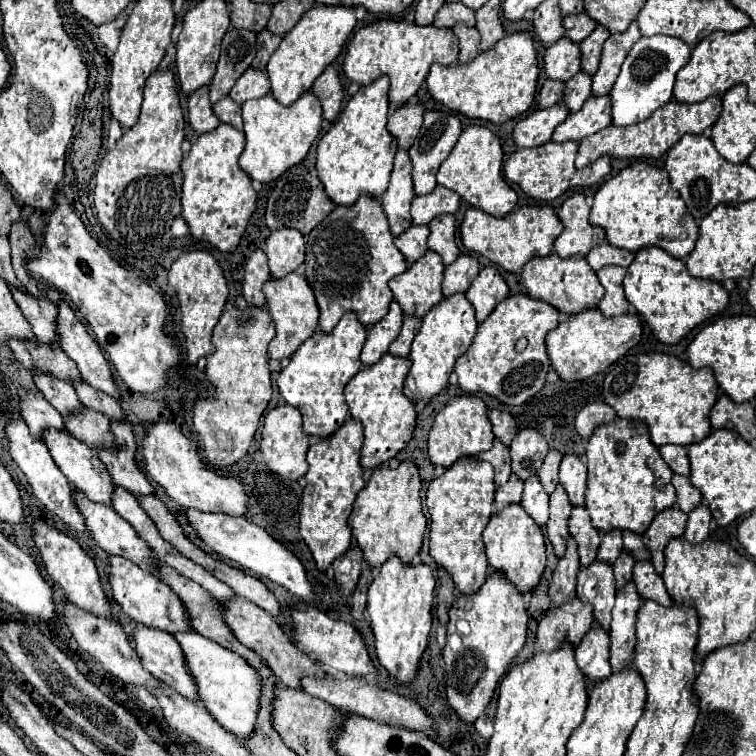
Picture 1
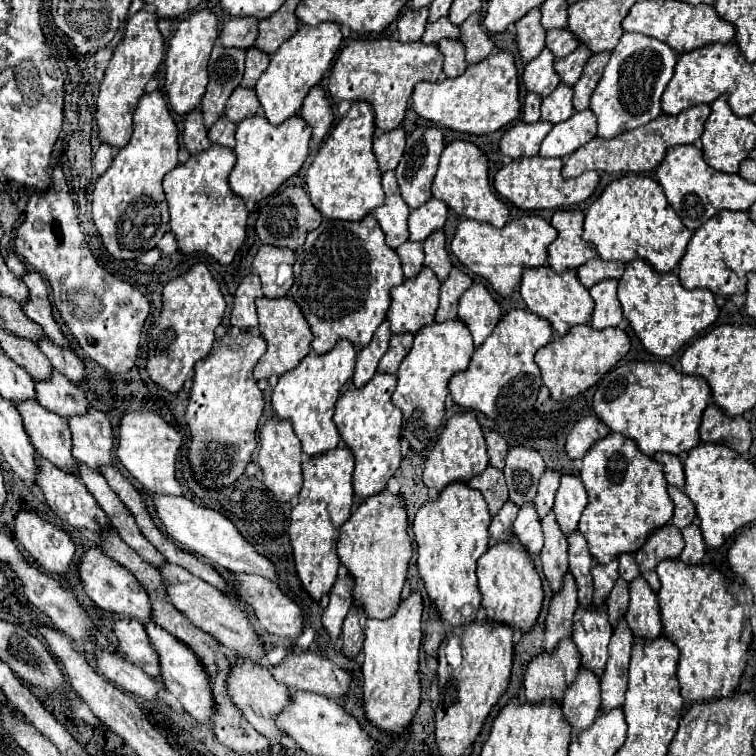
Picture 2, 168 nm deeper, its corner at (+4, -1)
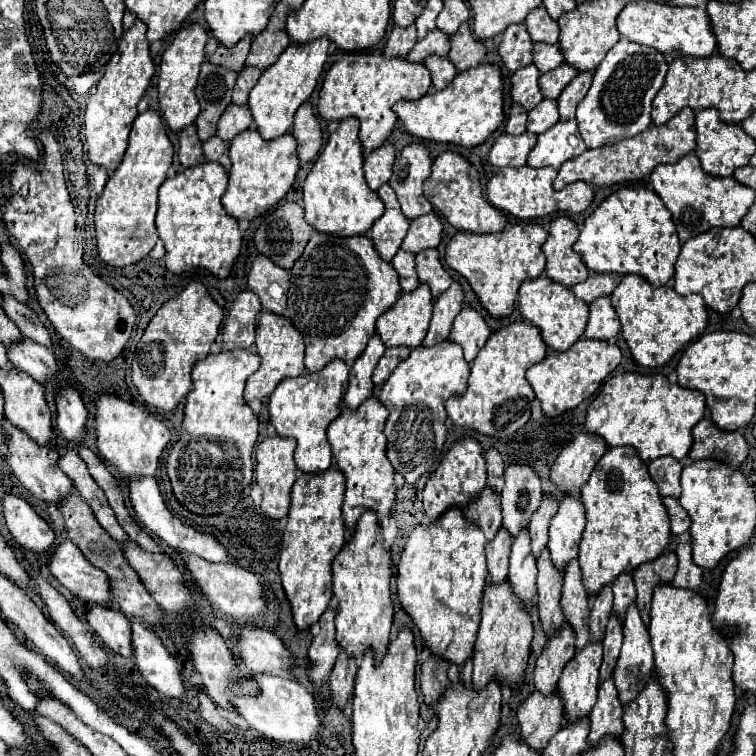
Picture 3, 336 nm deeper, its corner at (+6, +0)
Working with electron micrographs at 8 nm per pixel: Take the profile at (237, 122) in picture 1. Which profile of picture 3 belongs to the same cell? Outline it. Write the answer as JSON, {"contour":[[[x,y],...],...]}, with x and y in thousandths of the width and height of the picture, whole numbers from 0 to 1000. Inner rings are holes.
{"contour":[[[282,180],[282,183],[276,183],[269,190],[269,201],[271,201],[271,209],[276,214],[287,214],[298,225],[303,225],[303,220],[306,220],[306,212],[303,212],[303,188],[295,188],[292,183]]]}

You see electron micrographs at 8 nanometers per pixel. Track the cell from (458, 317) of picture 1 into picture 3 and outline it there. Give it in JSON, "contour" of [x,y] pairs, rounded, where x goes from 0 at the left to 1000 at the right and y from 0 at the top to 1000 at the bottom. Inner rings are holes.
{"contour":[[[589,450],[570,460],[546,460],[544,471],[530,479],[499,516],[499,529],[515,542],[507,569],[512,577],[512,606],[538,640],[549,643],[560,627],[578,622],[591,582],[589,532],[615,521],[618,497],[620,481],[612,474],[610,458]]]}

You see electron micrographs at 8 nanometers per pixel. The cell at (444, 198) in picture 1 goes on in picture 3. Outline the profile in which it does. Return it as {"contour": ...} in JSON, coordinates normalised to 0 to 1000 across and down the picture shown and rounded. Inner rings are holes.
{"contour":[[[575,280],[549,288],[544,291],[541,307],[530,328],[544,336],[554,336],[557,331],[565,331],[565,328],[578,328],[583,320],[583,304],[586,304],[586,296]]]}

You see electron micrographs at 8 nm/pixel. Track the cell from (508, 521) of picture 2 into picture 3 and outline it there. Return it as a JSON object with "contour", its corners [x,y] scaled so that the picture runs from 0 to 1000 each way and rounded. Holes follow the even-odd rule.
{"contour":[[[665,701],[657,704],[657,712],[644,720],[644,751],[647,751],[647,767],[652,772],[663,772],[671,765],[671,743],[673,743],[673,728],[679,714],[673,714]]]}

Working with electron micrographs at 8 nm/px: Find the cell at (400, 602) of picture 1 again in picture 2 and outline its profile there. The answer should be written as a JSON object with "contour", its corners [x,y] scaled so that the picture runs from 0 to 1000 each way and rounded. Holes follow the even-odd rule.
{"contour":[[[544,782],[515,819],[483,819],[480,848],[480,922],[483,946],[499,962],[515,970],[533,970],[554,935],[554,856],[557,856],[557,811],[560,792],[554,782]]]}

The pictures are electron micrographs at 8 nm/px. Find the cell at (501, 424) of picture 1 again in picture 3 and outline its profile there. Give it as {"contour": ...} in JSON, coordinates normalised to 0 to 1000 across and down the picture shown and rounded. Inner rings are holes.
{"contour":[[[657,595],[642,598],[642,608],[644,608],[644,643],[655,653],[663,653],[663,648],[665,648],[665,622],[668,622],[665,608],[663,608]]]}

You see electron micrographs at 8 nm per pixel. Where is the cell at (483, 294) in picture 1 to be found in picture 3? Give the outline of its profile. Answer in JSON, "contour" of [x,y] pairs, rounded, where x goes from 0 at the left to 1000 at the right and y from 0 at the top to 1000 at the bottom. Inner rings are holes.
{"contour":[[[615,405],[599,426],[594,450],[607,455],[615,463],[615,476],[618,479],[626,479],[631,466],[642,458],[647,444],[649,444],[649,437],[644,434],[639,418],[631,415],[626,407]]]}

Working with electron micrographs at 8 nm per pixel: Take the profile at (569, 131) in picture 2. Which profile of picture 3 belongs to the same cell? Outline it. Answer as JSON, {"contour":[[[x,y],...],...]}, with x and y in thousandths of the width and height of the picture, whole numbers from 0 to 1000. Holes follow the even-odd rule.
{"contour":[[[737,161],[726,175],[710,180],[710,193],[702,198],[697,220],[702,222],[742,222],[745,214],[771,204],[776,198],[774,188],[763,177],[763,161]]]}

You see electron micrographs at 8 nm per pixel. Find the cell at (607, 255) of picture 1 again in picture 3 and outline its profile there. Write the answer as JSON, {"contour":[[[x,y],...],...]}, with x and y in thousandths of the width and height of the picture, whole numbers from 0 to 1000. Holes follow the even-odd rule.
{"contour":[[[779,362],[774,373],[766,373],[763,378],[758,378],[758,389],[774,402],[782,402],[795,392],[808,392],[811,381],[819,373],[821,368],[816,368],[816,362]]]}

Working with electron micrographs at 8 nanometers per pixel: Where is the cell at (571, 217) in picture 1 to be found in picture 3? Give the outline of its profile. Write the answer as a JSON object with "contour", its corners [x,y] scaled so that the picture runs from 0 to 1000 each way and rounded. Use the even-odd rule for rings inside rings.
{"contour":[[[739,286],[729,294],[726,315],[718,323],[718,333],[724,339],[721,365],[750,381],[771,373],[779,365],[779,357],[774,357],[769,339],[755,328],[763,315],[766,304],[761,294],[750,286]]]}

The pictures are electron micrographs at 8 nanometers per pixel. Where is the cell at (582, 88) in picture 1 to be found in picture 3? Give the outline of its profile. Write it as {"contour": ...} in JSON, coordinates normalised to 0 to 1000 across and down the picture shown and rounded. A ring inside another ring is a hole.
{"contour":[[[718,132],[710,143],[700,146],[697,151],[697,172],[705,177],[716,177],[726,172],[731,164],[737,164],[739,148],[734,132]]]}

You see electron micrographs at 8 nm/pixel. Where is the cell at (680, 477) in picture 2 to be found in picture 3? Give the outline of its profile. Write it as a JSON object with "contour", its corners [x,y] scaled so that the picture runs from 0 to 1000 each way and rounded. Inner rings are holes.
{"contour":[[[888,603],[869,606],[858,614],[858,627],[861,627],[864,638],[869,640],[874,656],[888,656],[888,659],[901,656],[901,640],[898,640],[901,622],[903,622],[901,611]]]}

